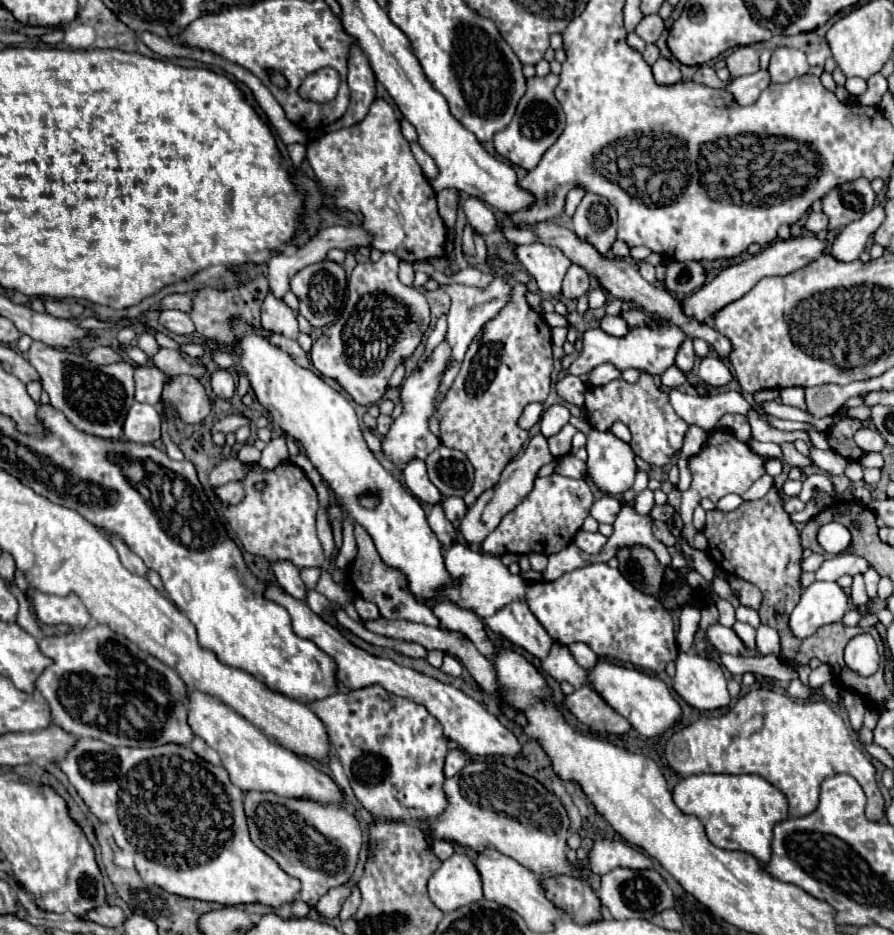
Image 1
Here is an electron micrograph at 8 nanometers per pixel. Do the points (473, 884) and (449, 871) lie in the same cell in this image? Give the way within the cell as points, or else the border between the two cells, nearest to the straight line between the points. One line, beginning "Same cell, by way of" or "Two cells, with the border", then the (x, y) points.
Same cell, by way of (461, 876)

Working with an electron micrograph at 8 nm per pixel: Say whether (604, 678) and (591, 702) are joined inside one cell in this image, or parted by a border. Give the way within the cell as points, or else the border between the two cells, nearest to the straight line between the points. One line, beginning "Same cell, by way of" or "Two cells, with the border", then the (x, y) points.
Two cells, with the border (586, 684), (591, 689), (597, 691), (609, 707), (612, 707), (619, 715), (622, 715), (629, 721), (632, 731)

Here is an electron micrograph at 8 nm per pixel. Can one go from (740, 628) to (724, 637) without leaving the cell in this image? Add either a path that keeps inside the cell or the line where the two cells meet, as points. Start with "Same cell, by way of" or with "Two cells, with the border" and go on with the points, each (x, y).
Two cells, with the border (733, 628), (733, 631), (735, 631), (735, 633), (739, 636), (739, 639), (743, 641), (746, 650), (748, 651)

